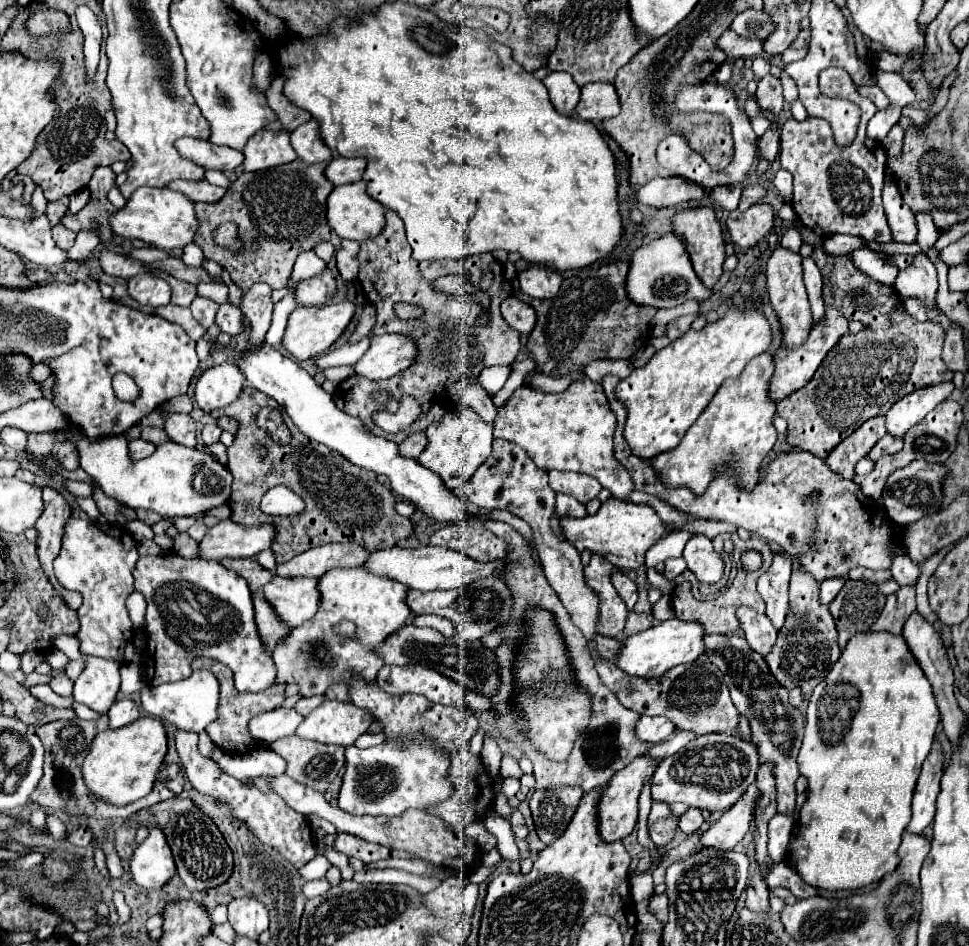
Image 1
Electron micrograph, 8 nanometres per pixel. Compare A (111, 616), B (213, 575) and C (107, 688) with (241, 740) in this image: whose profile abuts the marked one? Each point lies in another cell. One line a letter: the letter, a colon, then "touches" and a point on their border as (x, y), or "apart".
A: apart
B: touches (233, 681)
C: apart

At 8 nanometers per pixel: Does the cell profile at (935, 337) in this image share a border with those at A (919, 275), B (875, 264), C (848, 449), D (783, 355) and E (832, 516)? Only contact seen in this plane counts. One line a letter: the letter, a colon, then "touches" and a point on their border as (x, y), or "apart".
A: touches (897, 292)
B: touches (867, 274)
C: touches (851, 433)
D: touches (815, 369)
E: touches (809, 452)

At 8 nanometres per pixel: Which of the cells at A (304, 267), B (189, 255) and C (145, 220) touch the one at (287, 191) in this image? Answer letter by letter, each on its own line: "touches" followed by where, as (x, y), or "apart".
A: touches (294, 263)
B: touches (200, 247)
C: touches (197, 222)

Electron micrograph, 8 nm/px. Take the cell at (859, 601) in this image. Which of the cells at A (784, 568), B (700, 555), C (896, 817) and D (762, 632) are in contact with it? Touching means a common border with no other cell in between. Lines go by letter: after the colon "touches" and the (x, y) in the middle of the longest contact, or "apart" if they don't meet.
A: apart
B: apart
C: touches (852, 636)
D: apart

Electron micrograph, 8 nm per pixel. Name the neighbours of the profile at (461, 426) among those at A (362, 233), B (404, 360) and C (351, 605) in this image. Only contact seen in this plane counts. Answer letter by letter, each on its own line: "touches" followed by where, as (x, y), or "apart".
A: apart
B: apart
C: apart

